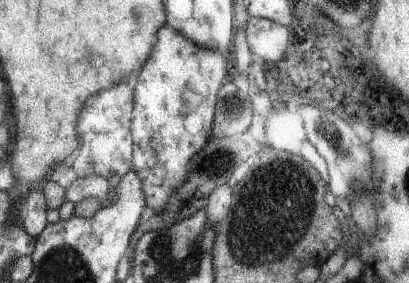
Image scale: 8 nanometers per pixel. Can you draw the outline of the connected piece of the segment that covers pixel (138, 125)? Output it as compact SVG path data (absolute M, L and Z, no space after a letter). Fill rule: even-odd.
M166 23L155 34L152 51L137 75L132 93L137 95L137 103L132 103L132 139L137 139L137 147L132 147L132 169L140 176L143 184L148 212L151 209L161 209L167 203L170 194L173 191L177 193L179 187L183 185L192 155L207 142L207 131L216 113L215 93L218 93L227 74L227 65L221 52L199 47Z

